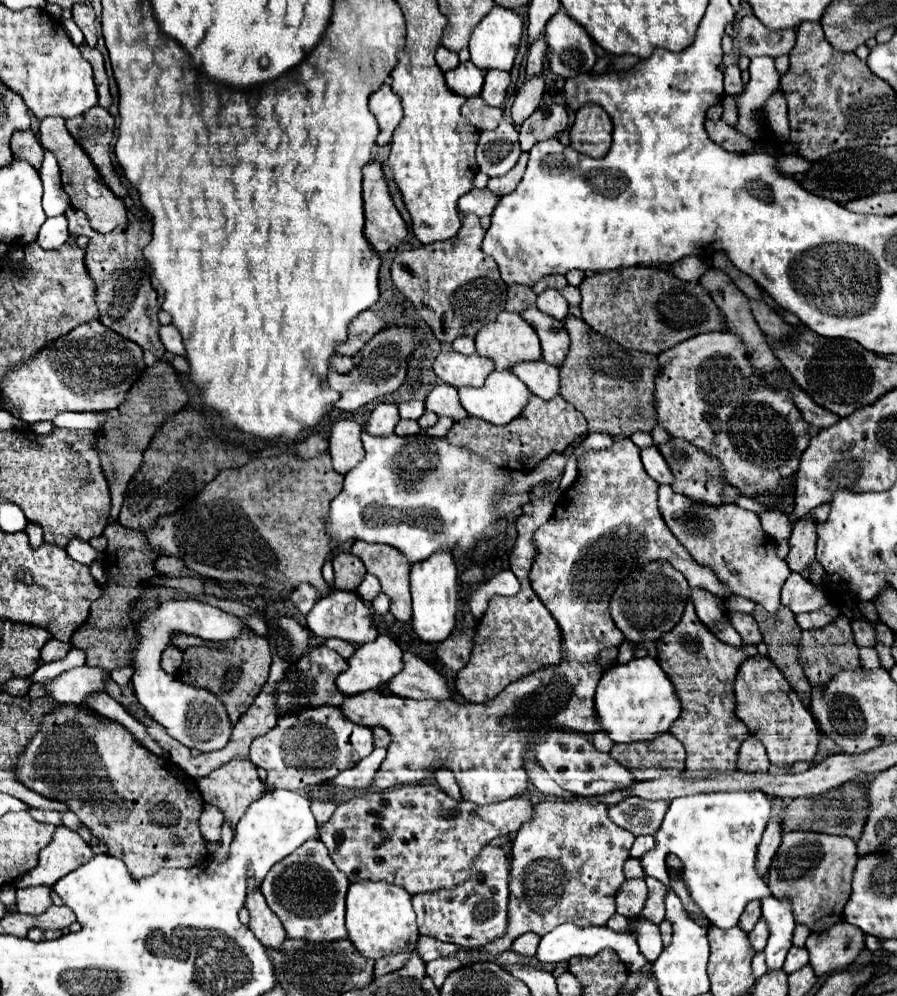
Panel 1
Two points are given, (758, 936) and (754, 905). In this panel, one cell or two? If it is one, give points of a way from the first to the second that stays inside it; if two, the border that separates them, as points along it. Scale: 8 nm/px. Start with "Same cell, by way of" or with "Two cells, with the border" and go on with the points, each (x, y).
Two cells, with the border (748, 933), (751, 932), (751, 930), (753, 930), (753, 928), (757, 925), (757, 922), (762, 917)

